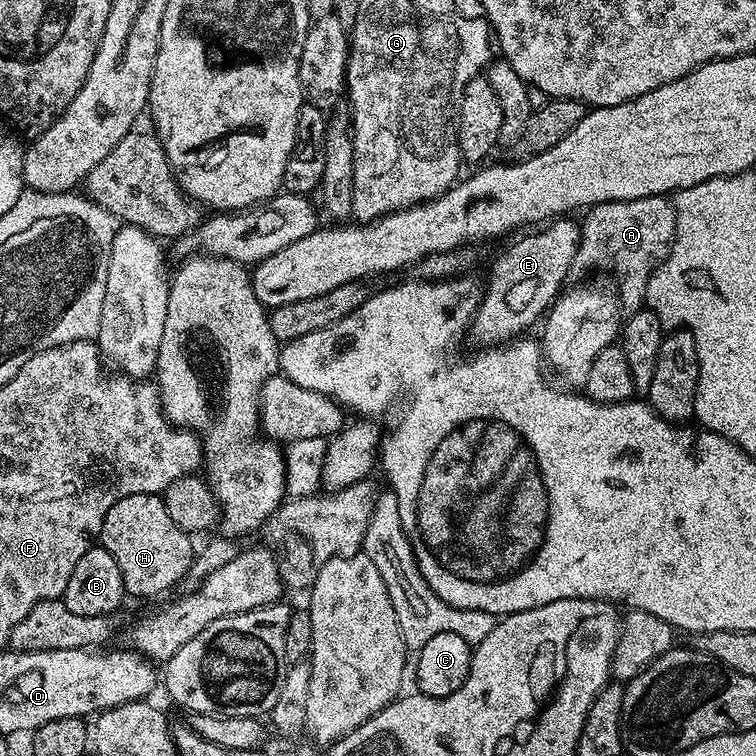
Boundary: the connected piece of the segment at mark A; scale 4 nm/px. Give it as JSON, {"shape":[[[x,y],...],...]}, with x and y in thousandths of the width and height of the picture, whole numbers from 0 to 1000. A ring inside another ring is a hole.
{"shape":[[[882,258],[786,270],[767,296],[767,328],[761,353],[800,354],[815,369],[821,409],[827,414],[853,406],[854,378],[870,349],[877,349],[894,315],[894,276]]]}

